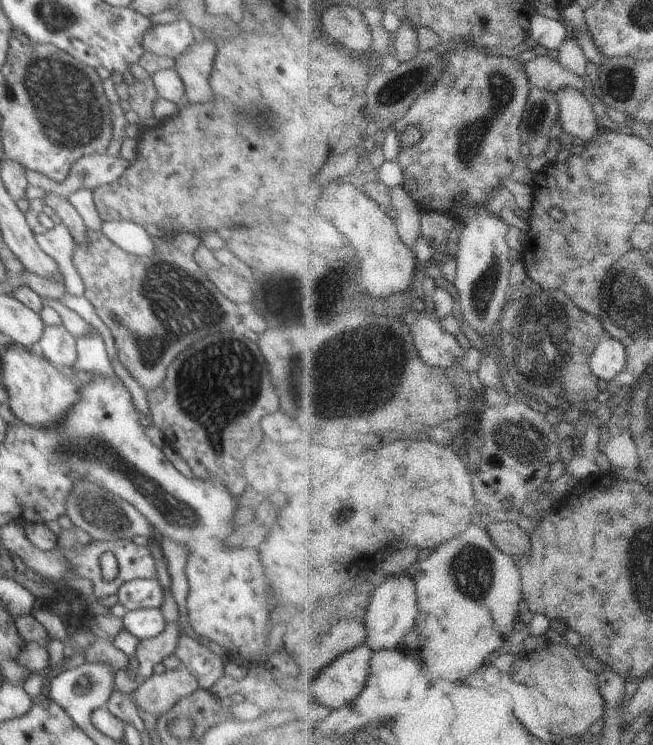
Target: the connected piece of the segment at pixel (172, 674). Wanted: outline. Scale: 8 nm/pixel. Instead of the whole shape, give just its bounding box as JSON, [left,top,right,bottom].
[131,667,198,718]

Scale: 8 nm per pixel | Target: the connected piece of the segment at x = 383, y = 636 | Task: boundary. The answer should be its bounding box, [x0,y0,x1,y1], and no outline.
[366,572,421,652]

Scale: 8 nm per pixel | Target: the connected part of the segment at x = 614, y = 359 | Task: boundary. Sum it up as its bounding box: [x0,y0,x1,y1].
[591,333,629,384]

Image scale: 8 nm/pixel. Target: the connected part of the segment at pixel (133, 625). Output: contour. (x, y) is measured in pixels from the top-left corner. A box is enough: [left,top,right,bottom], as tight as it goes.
[123,607,165,641]

